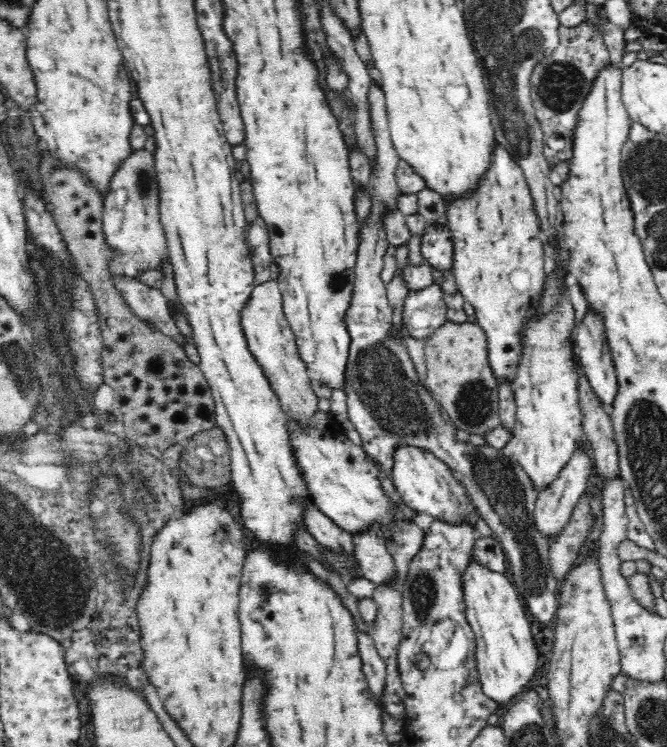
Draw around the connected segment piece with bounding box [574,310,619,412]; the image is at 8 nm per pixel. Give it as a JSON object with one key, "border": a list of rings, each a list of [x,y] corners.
{"border":[[[588,310],[579,330],[574,333],[577,337],[577,353],[584,366],[584,373],[590,380],[594,393],[610,412],[618,398],[619,384],[602,322],[594,318]]]}

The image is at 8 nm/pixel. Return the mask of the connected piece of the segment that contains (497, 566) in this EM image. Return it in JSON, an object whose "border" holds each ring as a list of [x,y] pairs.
{"border":[[[477,536],[470,546],[470,560],[476,564],[499,573],[508,573],[508,562],[501,542],[494,536]]]}

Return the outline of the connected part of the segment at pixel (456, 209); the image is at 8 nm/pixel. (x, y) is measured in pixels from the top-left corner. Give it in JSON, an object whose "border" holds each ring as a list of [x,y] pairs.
{"border":[[[500,145],[495,157],[494,168],[489,170],[480,195],[446,206],[448,228],[454,241],[450,274],[454,275],[462,298],[474,307],[472,322],[486,333],[486,356],[491,375],[499,387],[513,387],[513,380],[517,379],[528,351],[528,330],[545,318],[546,246],[522,169]]]}

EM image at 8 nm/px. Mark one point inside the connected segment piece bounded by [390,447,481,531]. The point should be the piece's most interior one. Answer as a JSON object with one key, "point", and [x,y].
{"point":[426,484]}

